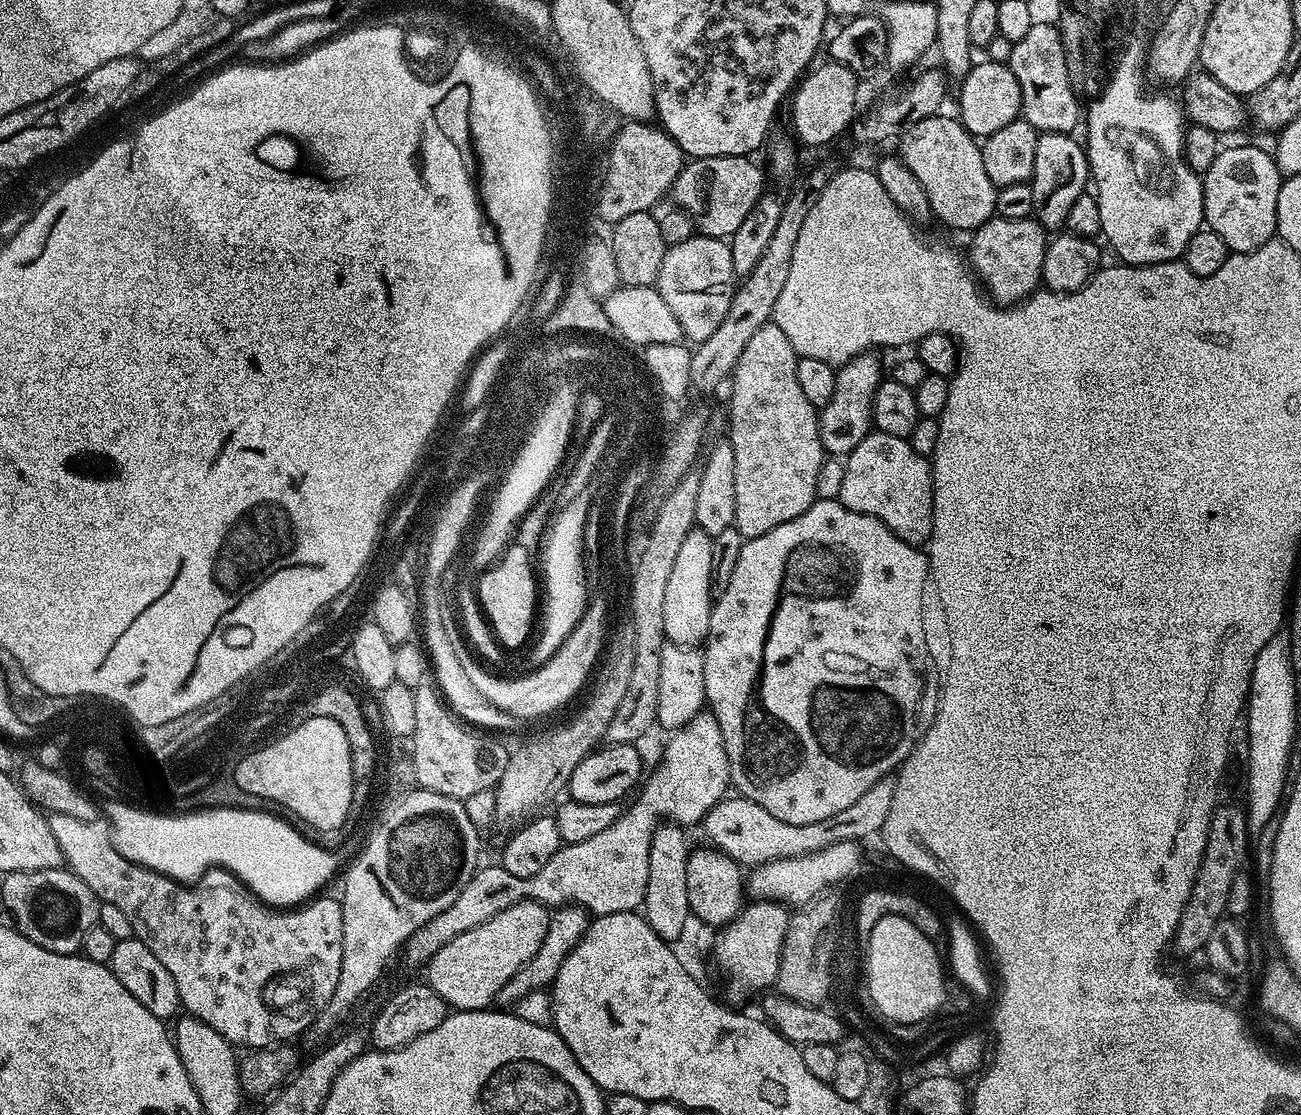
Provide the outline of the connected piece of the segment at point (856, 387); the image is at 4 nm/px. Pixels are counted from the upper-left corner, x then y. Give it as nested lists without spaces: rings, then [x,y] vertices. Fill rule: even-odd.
[[[876,354],[855,356],[850,362],[839,365],[834,382],[834,394],[830,394],[830,402],[819,411],[820,437],[825,453],[832,458],[846,458],[866,438],[872,423],[872,403],[878,390],[882,373],[880,360]]]

